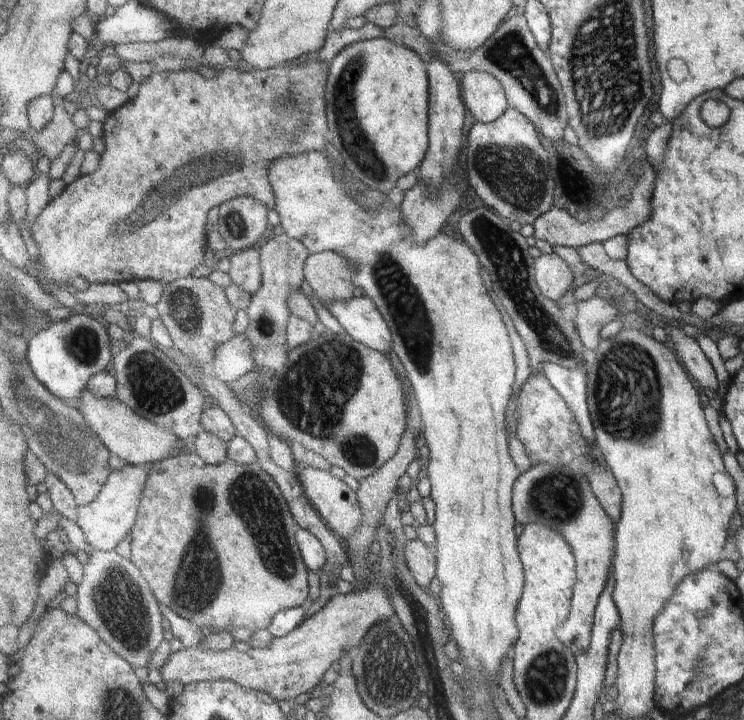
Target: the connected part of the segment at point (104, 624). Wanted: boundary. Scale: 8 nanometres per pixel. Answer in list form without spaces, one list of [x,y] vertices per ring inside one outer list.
[[[95,548],[89,554],[84,579],[77,585],[76,614],[131,666],[148,668],[151,654],[157,652],[167,633],[161,626],[164,614],[160,602],[142,570],[130,558]]]

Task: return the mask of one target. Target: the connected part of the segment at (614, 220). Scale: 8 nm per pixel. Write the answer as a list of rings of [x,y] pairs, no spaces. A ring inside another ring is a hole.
[[[643,162],[643,172],[639,180],[634,182],[633,190],[629,190],[629,198],[623,206],[617,206],[610,211],[605,210],[605,214],[597,218],[580,219],[574,217],[569,211],[559,207],[553,207],[549,212],[543,213],[533,225],[534,238],[543,239],[554,249],[558,247],[573,247],[574,249],[593,244],[593,242],[602,243],[607,238],[613,238],[616,234],[626,235],[632,228],[646,222],[649,214],[649,200],[653,190],[654,172],[647,164]]]

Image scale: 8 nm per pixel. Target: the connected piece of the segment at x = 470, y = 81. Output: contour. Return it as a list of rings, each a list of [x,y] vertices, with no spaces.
[[[469,71],[460,77],[464,103],[477,122],[493,123],[509,110],[505,89],[495,76]]]

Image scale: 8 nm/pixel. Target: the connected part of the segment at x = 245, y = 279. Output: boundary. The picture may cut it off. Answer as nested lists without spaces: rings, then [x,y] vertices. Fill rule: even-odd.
[[[258,248],[238,251],[230,257],[232,264],[229,276],[243,290],[253,296],[262,283],[262,252]]]

